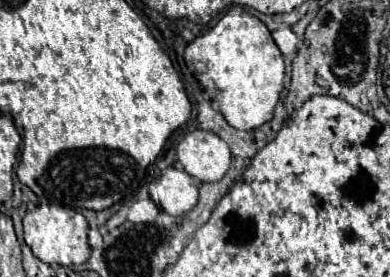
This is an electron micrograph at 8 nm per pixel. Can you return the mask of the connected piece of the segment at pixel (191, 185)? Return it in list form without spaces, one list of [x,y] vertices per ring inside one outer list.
[[[170,166],[170,168],[162,170],[162,174],[160,174],[156,182],[150,184],[149,194],[153,201],[155,201],[156,197],[158,206],[160,206],[166,214],[170,214],[170,216],[182,216],[182,214],[190,212],[190,210],[196,206],[196,202],[198,202],[198,184],[196,184],[196,180],[194,180],[190,174],[186,174],[182,168]]]

